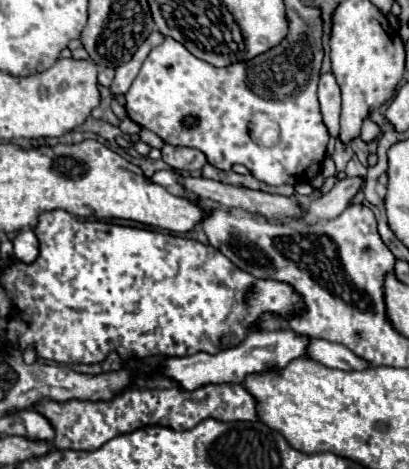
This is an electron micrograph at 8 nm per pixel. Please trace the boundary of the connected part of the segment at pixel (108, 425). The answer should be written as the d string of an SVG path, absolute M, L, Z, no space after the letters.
M152 365L152 373L136 369L128 387L122 393L114 395L110 401L70 399L66 403L56 403L50 399L40 399L28 409L38 411L52 423L56 431L52 445L56 449L76 449L76 451L94 451L112 437L132 433L146 425L164 425L182 431L196 427L200 421L208 417L218 421L252 421L258 417L256 401L242 385L210 383L198 387L196 391L184 391L174 379L166 377L158 365Z

